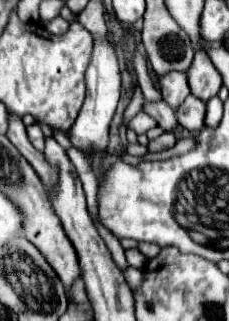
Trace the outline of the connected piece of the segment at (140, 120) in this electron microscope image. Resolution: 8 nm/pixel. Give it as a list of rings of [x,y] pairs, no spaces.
[[[139,111],[129,123],[127,123],[127,127],[131,127],[131,129],[135,129],[135,133],[137,135],[141,135],[141,133],[145,133],[147,129],[151,129],[151,127],[155,127],[157,125],[157,121],[155,119],[151,119],[147,113],[143,113],[143,111]]]

